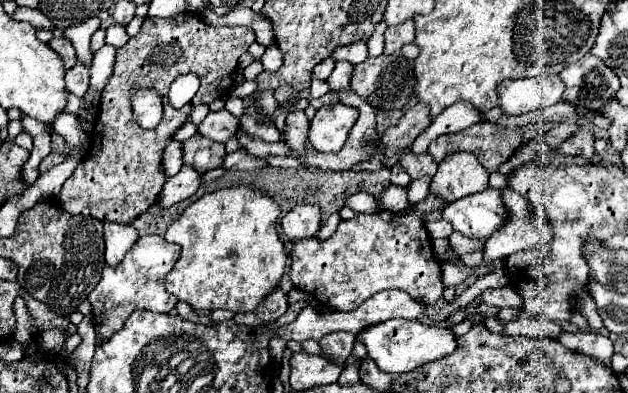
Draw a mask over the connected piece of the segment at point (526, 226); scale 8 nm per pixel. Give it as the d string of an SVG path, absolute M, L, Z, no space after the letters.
M505 189L503 195L503 203L509 211L509 219L507 223L495 231L491 235L491 239L485 243L485 261L495 261L495 259L505 259L509 257L511 253L519 253L523 249L533 249L533 247L541 247L541 245L547 245L551 241L551 225L549 225L549 217L545 211L535 211L533 205L523 199L521 195L517 195L513 189Z

